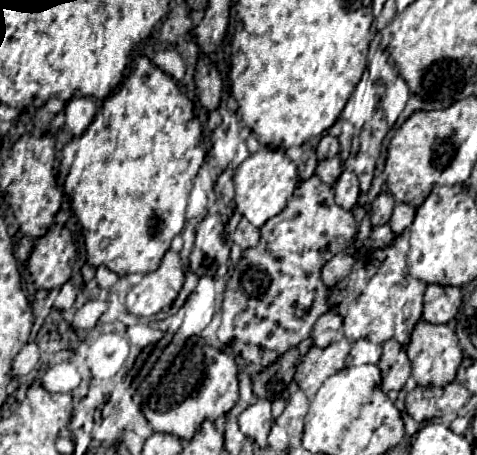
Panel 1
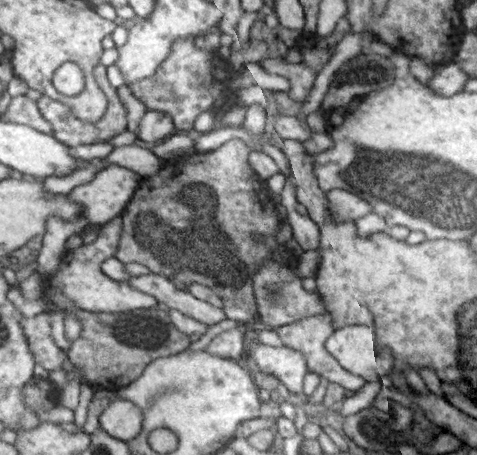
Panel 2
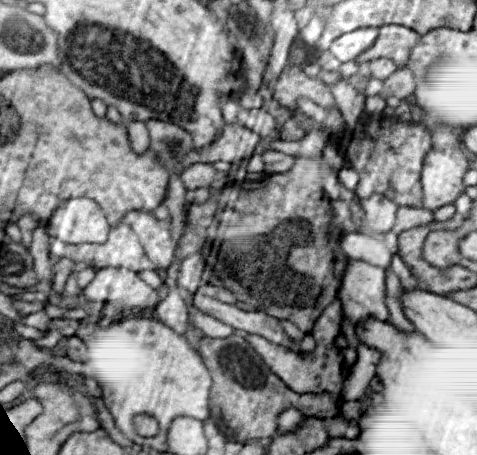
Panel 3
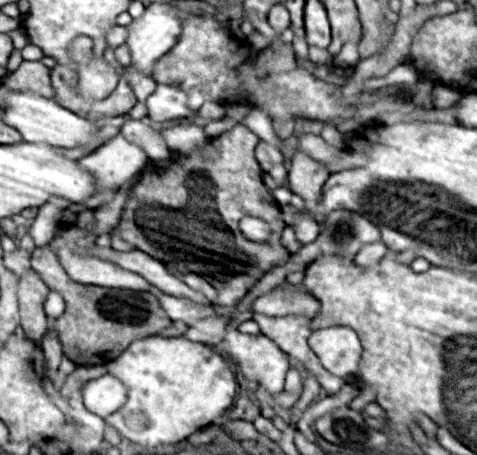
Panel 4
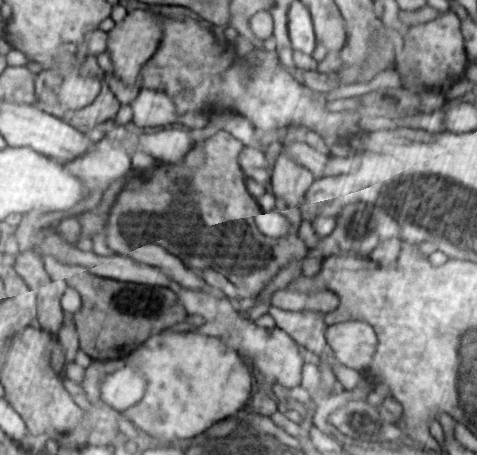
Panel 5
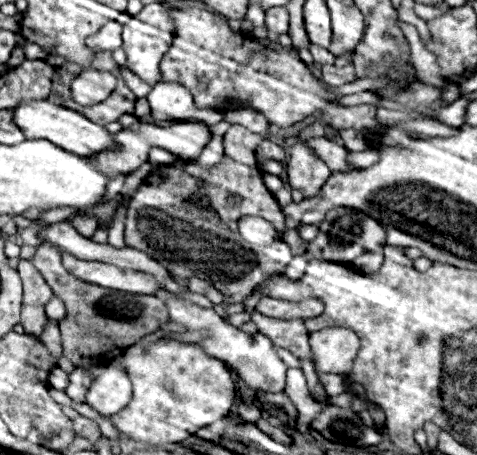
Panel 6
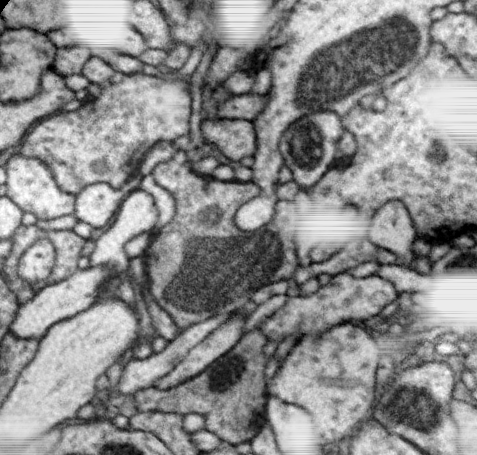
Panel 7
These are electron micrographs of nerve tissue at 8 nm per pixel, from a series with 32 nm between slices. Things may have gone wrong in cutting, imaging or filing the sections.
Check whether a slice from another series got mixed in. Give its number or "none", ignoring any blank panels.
1

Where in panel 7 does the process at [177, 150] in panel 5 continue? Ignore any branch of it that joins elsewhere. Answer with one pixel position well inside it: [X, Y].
[137, 212]

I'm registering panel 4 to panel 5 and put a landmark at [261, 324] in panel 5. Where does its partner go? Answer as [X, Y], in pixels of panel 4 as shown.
[245, 330]

